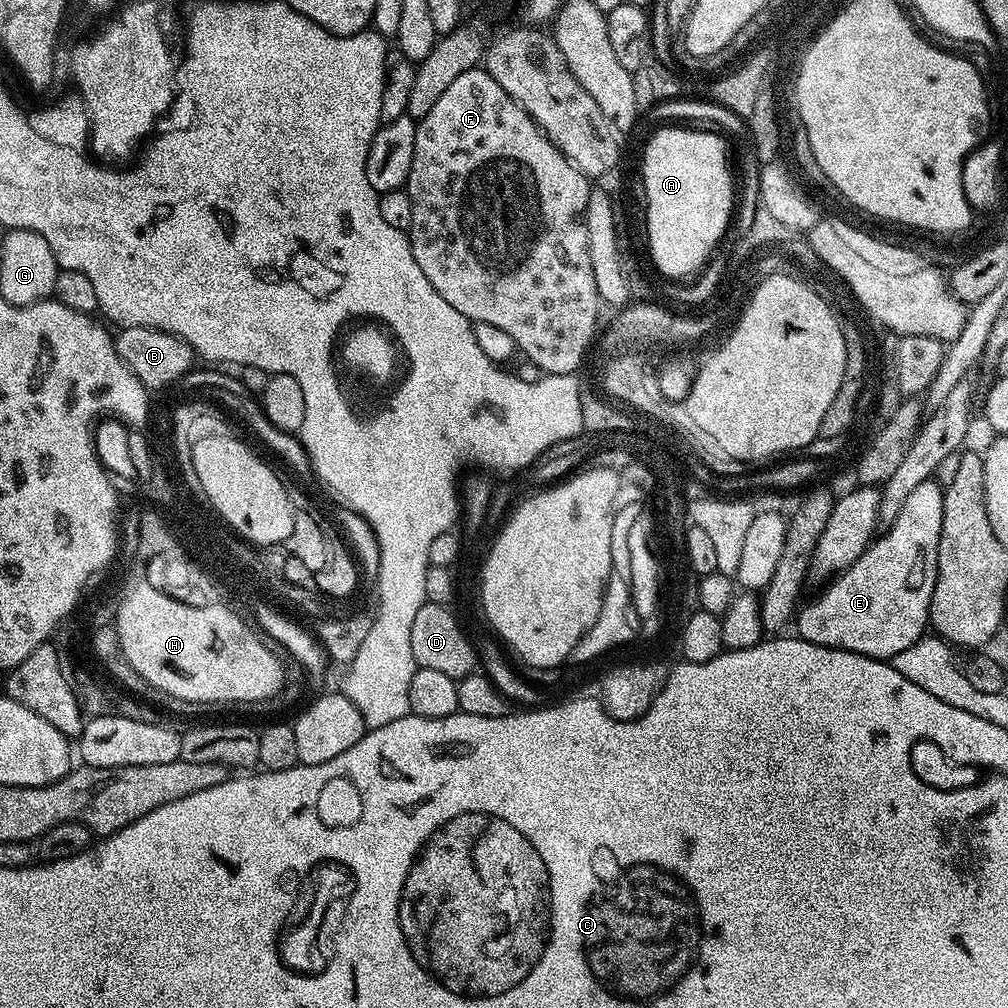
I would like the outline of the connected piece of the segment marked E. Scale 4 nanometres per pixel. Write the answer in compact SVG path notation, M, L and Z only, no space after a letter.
M928 479L915 487L903 503L897 520L883 534L877 535L867 550L845 572L839 573L817 600L812 600L799 609L794 620L794 628L796 626L800 631L797 632L799 639L827 648L841 648L854 654L869 656L871 660L885 662L902 654L902 650L907 650L909 646L914 646L914 642L918 642L920 637L925 635L930 624L928 611L938 574L943 505L944 488L934 479Z

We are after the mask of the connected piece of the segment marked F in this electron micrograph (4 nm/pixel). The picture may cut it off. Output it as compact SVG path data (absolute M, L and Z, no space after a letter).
M477 66L466 70L466 74L458 74L458 78L454 78L454 82L450 82L450 86L438 97L438 103L431 108L430 114L426 114L426 118L419 120L416 125L414 162L410 166L406 185L408 197L414 206L412 226L406 233L414 250L414 262L418 262L430 286L434 286L434 290L438 290L438 294L446 298L446 302L454 306L454 310L458 310L458 314L472 321L473 325L485 323L498 326L510 334L519 355L525 361L541 368L548 376L570 376L579 373L580 363L583 362L588 347L591 344L593 347L594 337L597 335L596 319L600 316L602 301L598 286L594 286L594 269L590 267L590 242L586 238L584 211L593 191L588 184L589 177L583 176L550 143L544 131L530 118L530 114L526 114L522 106L515 104L506 94L506 90L502 90L502 86L498 86L498 82L494 82L494 78L490 78L490 74L485 72L483 67Z

